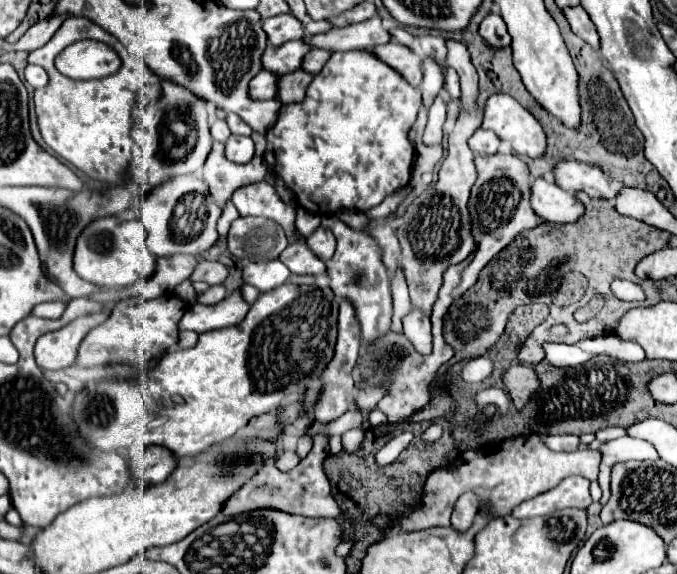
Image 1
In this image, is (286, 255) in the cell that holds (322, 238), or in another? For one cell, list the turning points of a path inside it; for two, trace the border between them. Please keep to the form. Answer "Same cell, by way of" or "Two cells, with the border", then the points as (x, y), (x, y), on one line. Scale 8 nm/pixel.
Two cells, with the border (306, 241), (307, 246), (321, 260), (323, 260), (323, 262), (326, 263)

